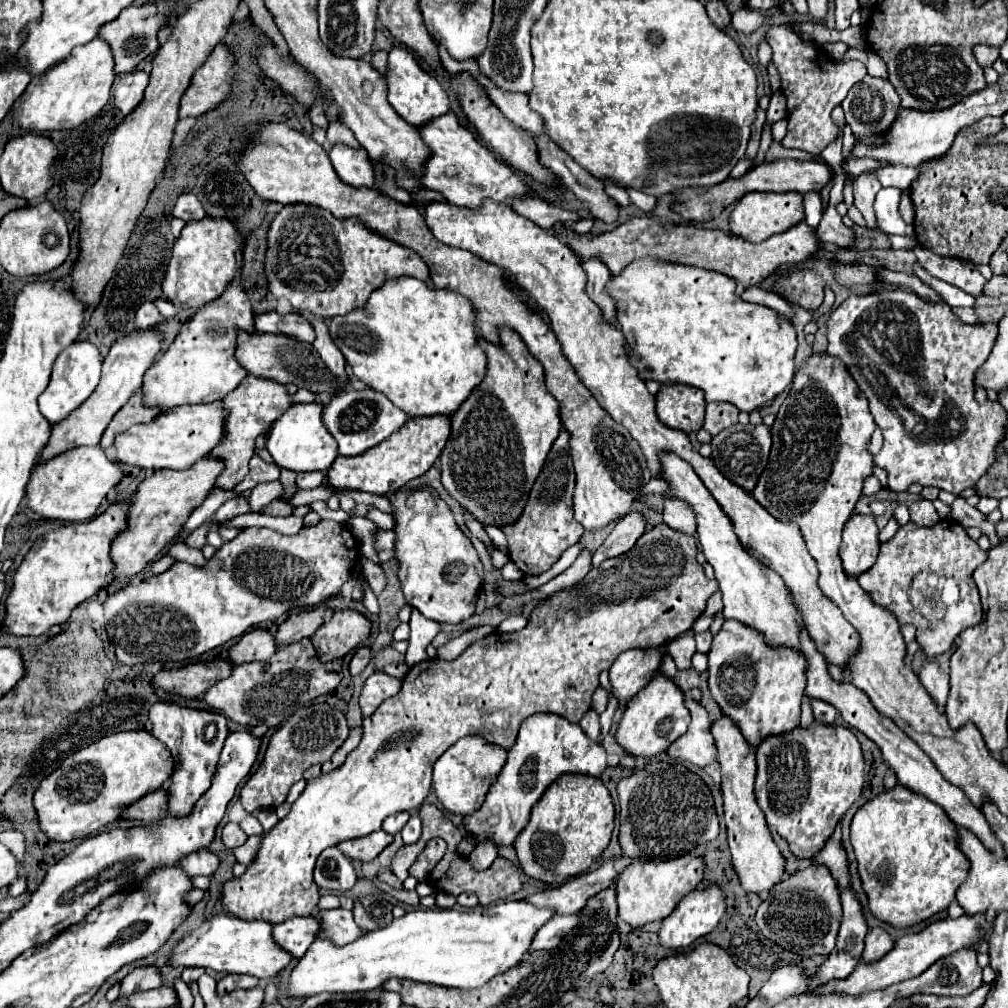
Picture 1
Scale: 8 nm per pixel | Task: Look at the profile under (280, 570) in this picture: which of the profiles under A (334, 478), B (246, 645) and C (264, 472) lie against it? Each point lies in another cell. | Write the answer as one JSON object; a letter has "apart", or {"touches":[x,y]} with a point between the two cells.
{"A":"apart","B":{"touches":[246,632]},"C":"apart"}

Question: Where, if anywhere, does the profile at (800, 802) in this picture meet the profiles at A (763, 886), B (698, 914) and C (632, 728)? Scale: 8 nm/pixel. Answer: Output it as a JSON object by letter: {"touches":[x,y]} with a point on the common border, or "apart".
{"A":{"touches":[754,792]},"B":"apart","C":"apart"}

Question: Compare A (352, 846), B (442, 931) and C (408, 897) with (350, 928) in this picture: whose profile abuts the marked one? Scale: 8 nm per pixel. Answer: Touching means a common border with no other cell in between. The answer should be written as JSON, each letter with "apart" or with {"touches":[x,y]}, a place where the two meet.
{"A":"apart","B":{"touches":[340,944]},"C":"apart"}

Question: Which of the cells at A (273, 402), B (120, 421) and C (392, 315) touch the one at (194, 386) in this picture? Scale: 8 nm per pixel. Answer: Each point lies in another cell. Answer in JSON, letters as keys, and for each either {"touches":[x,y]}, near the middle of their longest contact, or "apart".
{"A":{"touches":[235,387]},"B":{"touches":[147,406]},"C":"apart"}

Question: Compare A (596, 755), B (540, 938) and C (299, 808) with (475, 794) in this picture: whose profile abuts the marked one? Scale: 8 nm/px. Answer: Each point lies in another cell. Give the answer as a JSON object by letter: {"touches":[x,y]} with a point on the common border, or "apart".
{"A":{"touches":[491,787]},"B":"apart","C":{"touches":[455,742]}}

